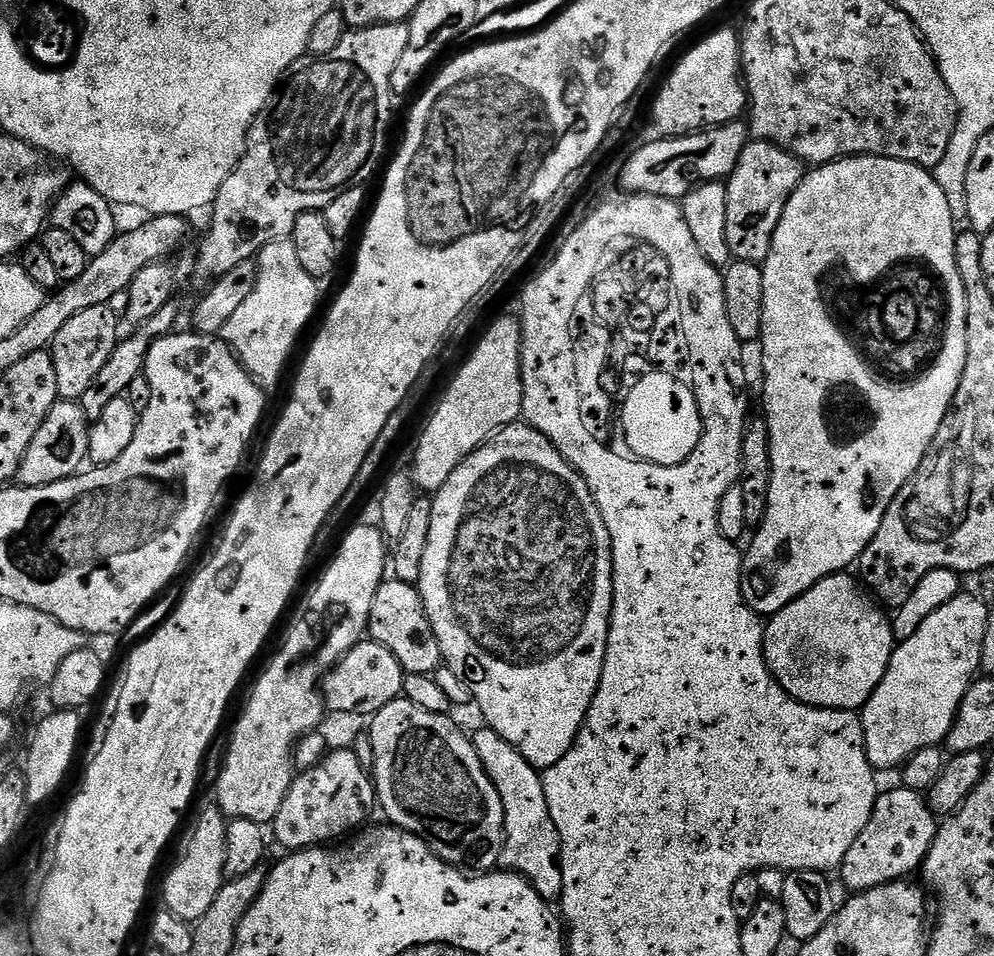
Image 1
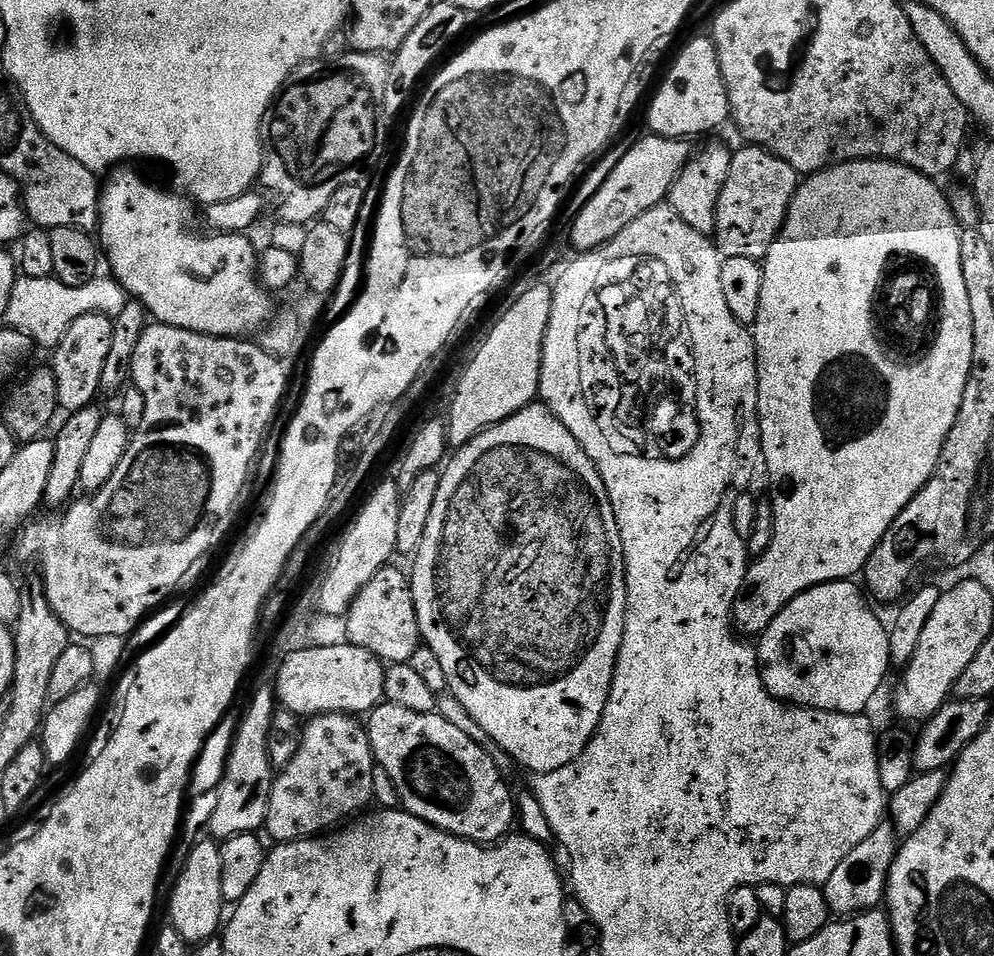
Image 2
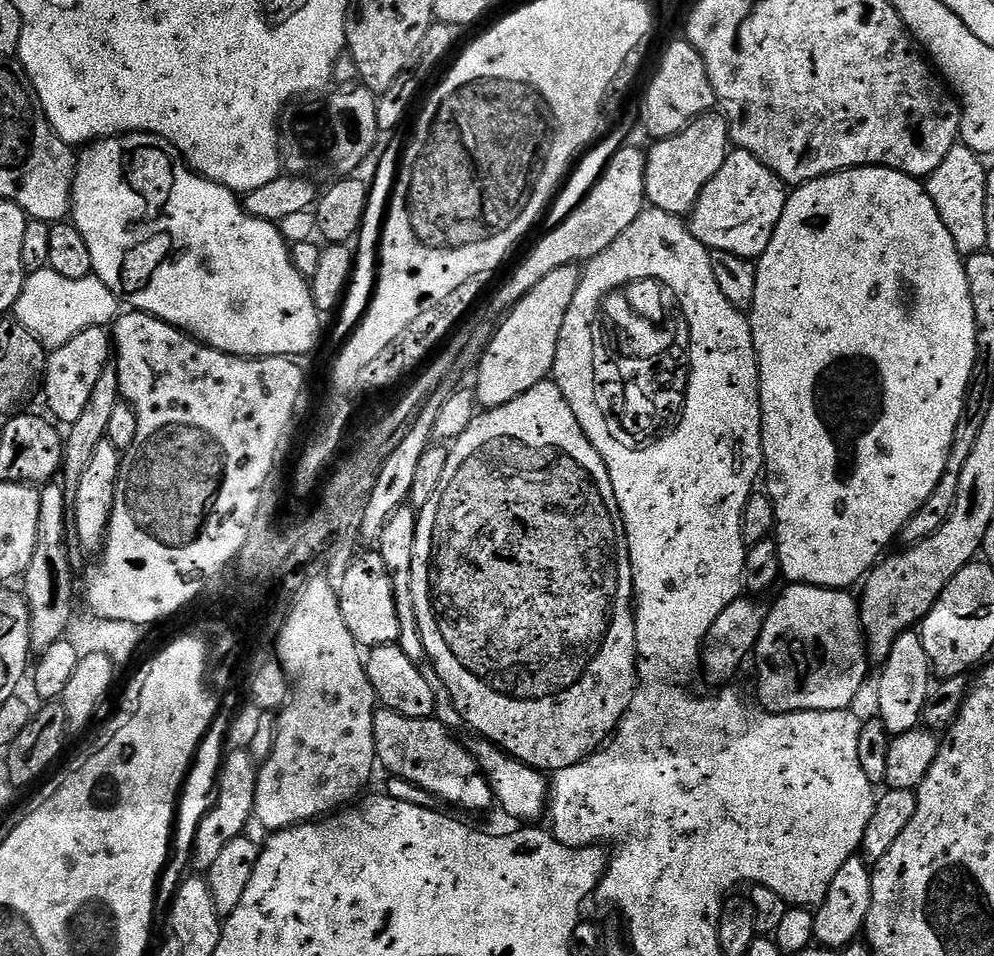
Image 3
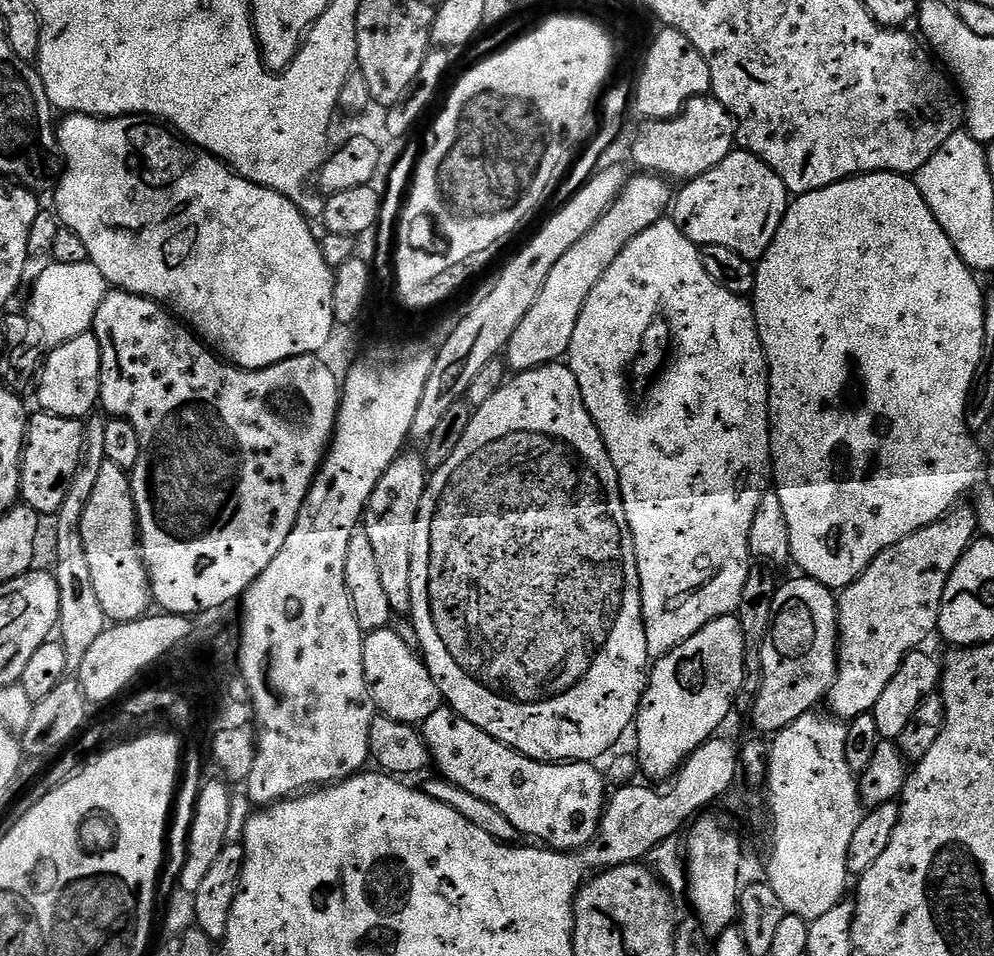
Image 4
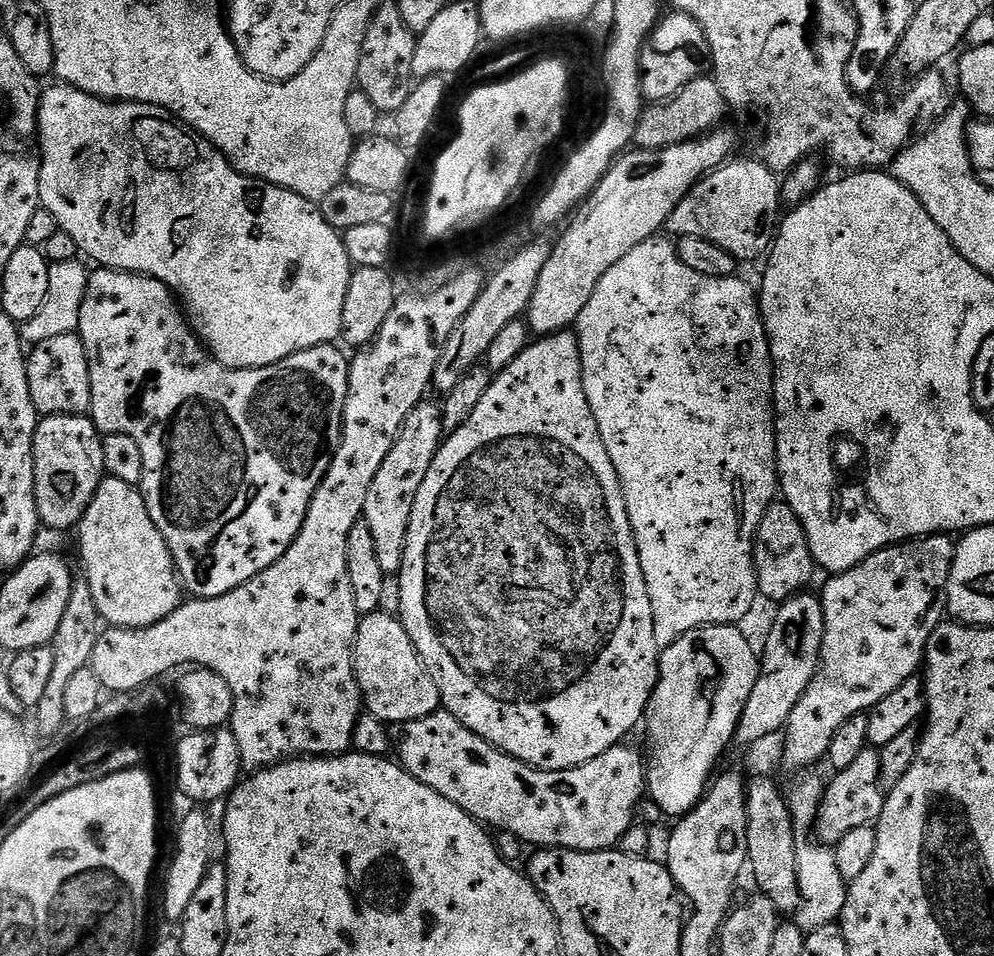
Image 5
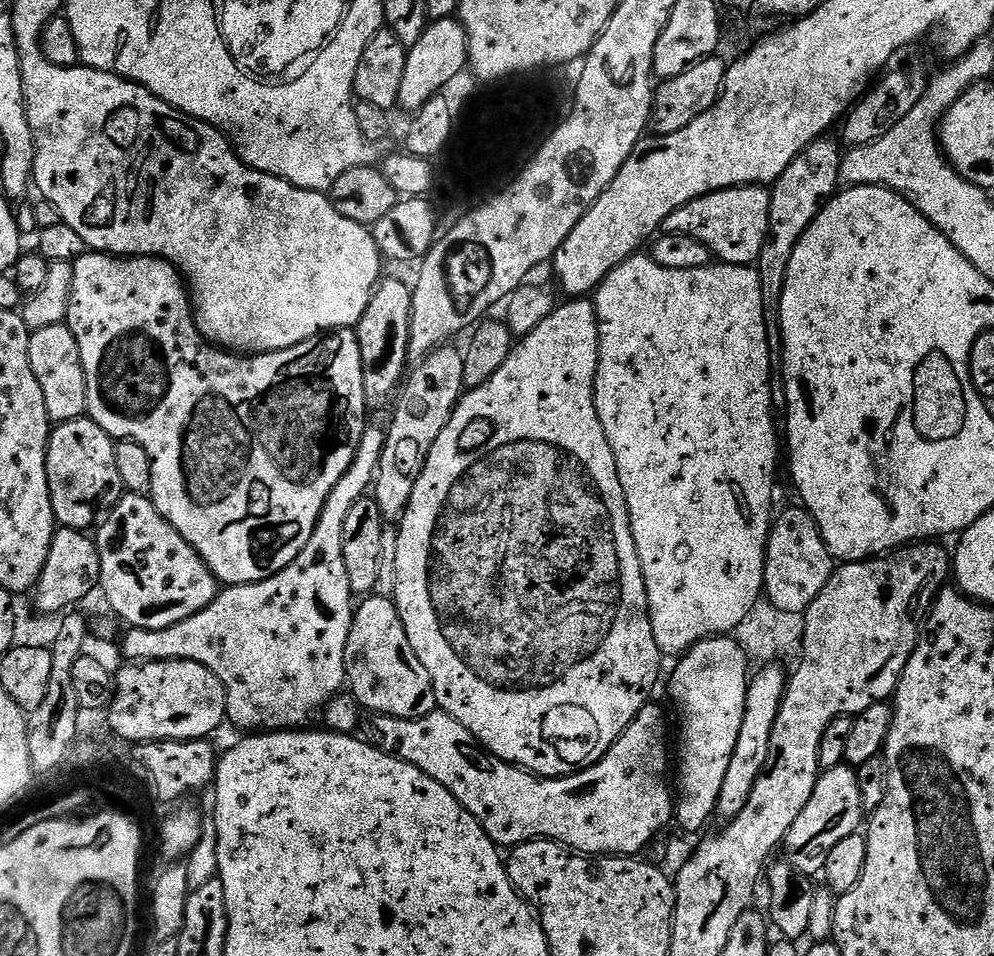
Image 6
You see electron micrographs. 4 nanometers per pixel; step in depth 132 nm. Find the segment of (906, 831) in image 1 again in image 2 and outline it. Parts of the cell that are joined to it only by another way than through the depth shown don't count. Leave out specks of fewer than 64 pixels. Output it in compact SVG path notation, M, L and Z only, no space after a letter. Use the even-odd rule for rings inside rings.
M881 822L866 839L838 865L838 870L830 874L830 878L823 884L829 913L840 918L855 916L857 912L870 912L879 909L885 903L888 890L888 875L890 866L896 857L898 837L891 823Z

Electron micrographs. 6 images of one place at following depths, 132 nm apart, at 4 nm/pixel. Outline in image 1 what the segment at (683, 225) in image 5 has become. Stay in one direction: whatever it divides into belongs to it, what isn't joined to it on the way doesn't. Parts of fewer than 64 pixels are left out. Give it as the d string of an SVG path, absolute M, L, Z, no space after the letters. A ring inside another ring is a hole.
M753 139L744 147L738 158L738 166L734 166L726 178L726 243L732 260L763 265L774 242L774 230L778 230L778 222L782 222L782 210L786 210L786 202L790 202L794 190L802 183L805 175L805 165L797 156L790 155L768 140Z

